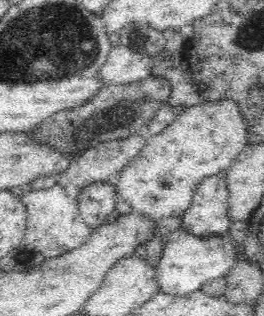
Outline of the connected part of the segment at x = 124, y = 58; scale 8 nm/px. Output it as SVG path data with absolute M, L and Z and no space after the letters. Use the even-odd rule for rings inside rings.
M119 44L112 48L99 77L104 85L130 84L150 78L155 74L154 69L153 57L143 56Z

